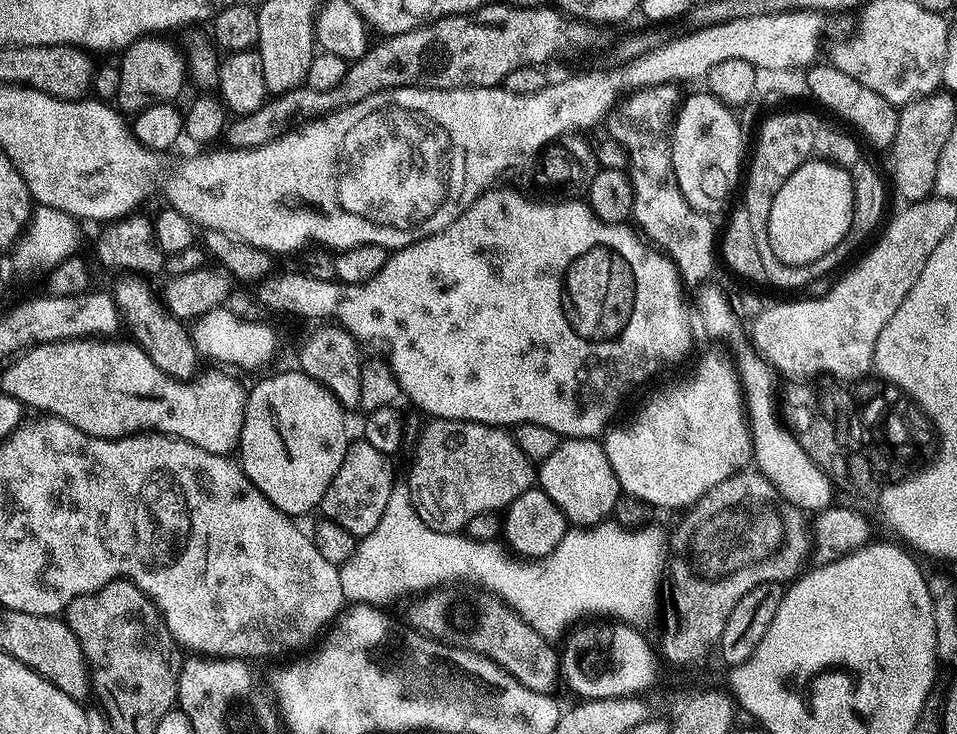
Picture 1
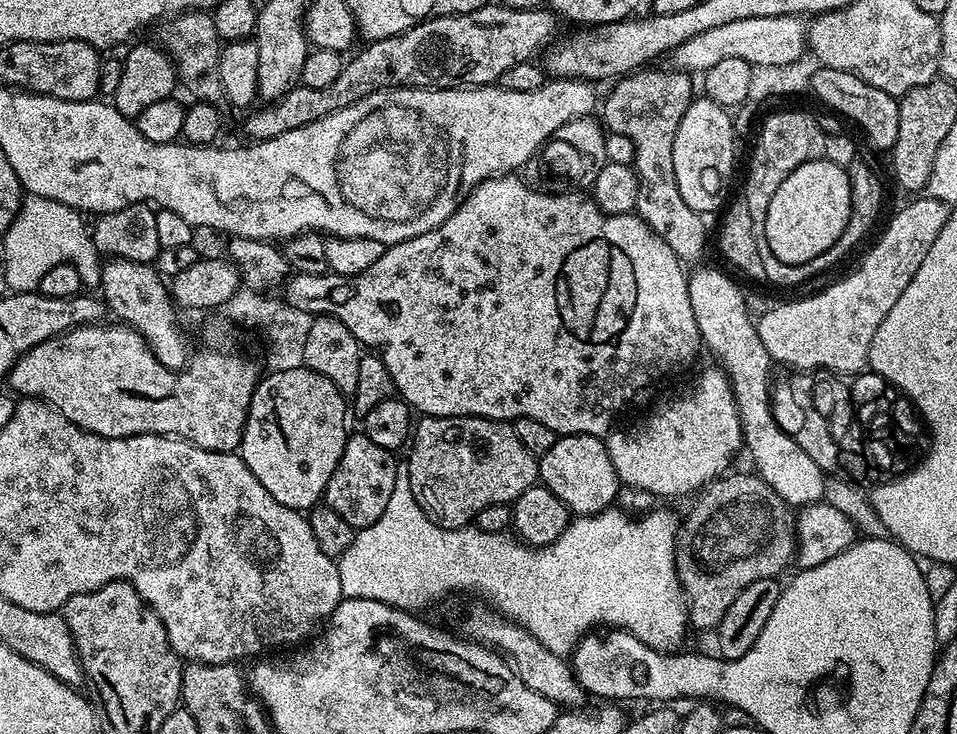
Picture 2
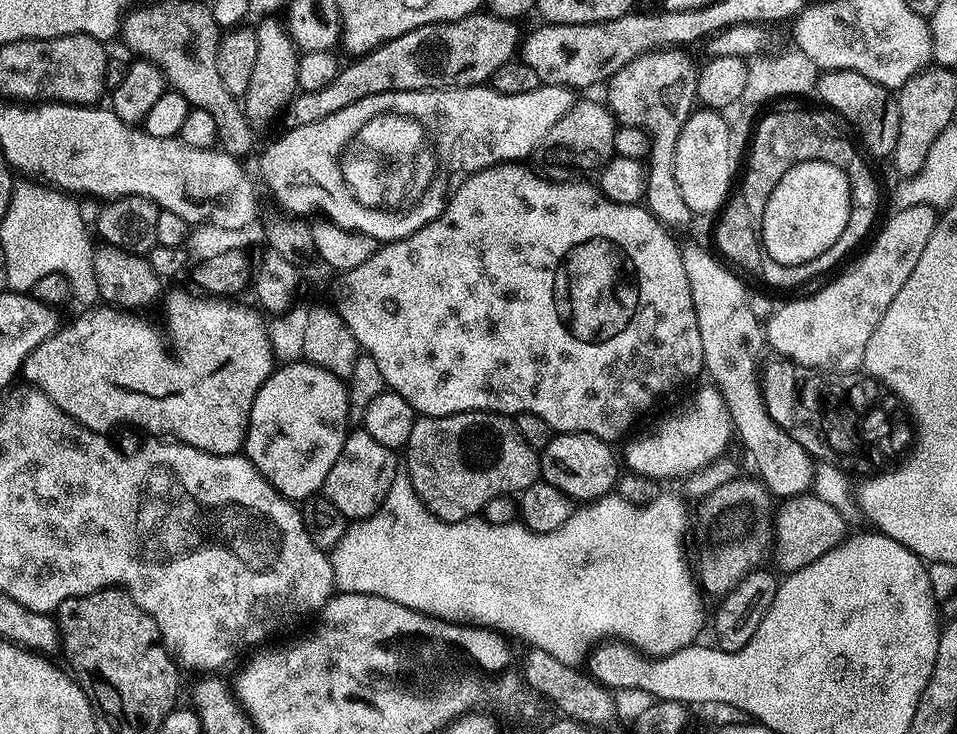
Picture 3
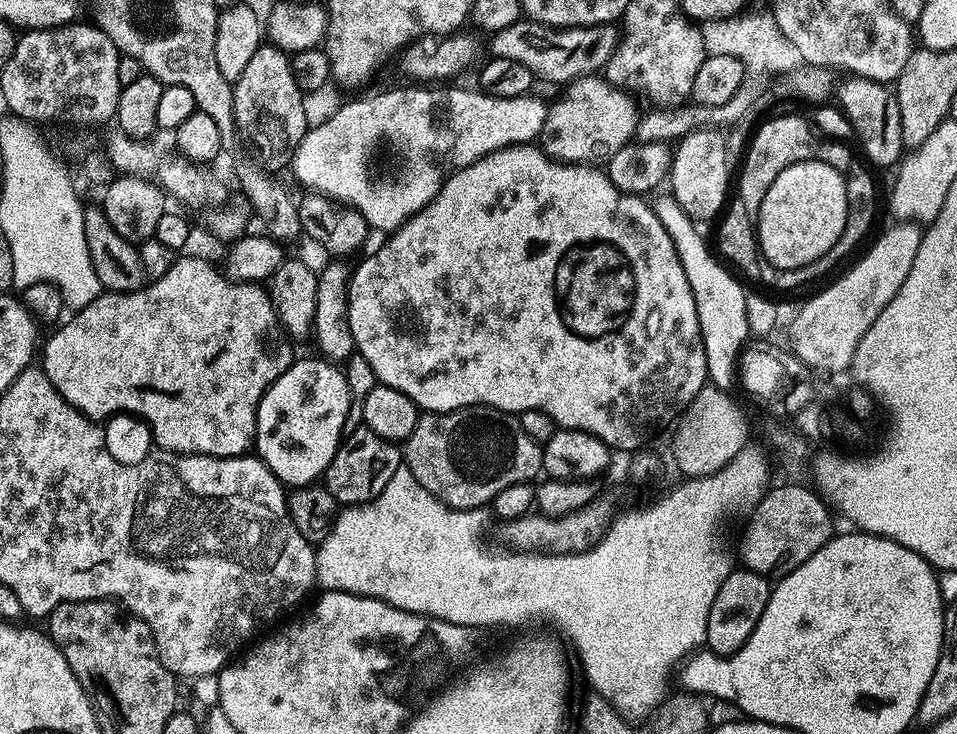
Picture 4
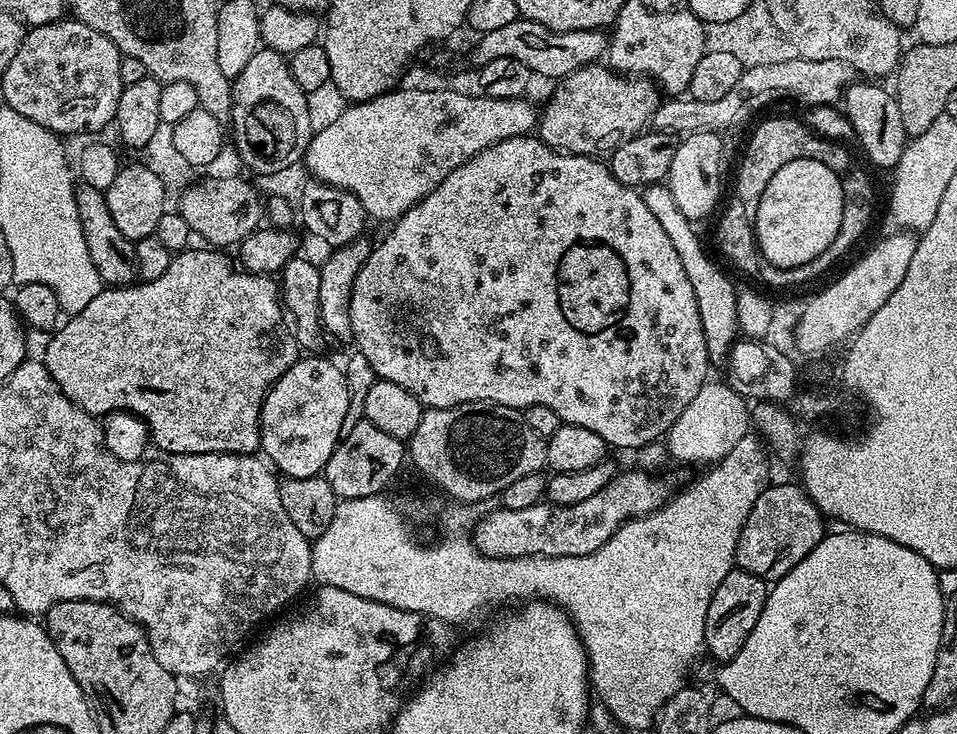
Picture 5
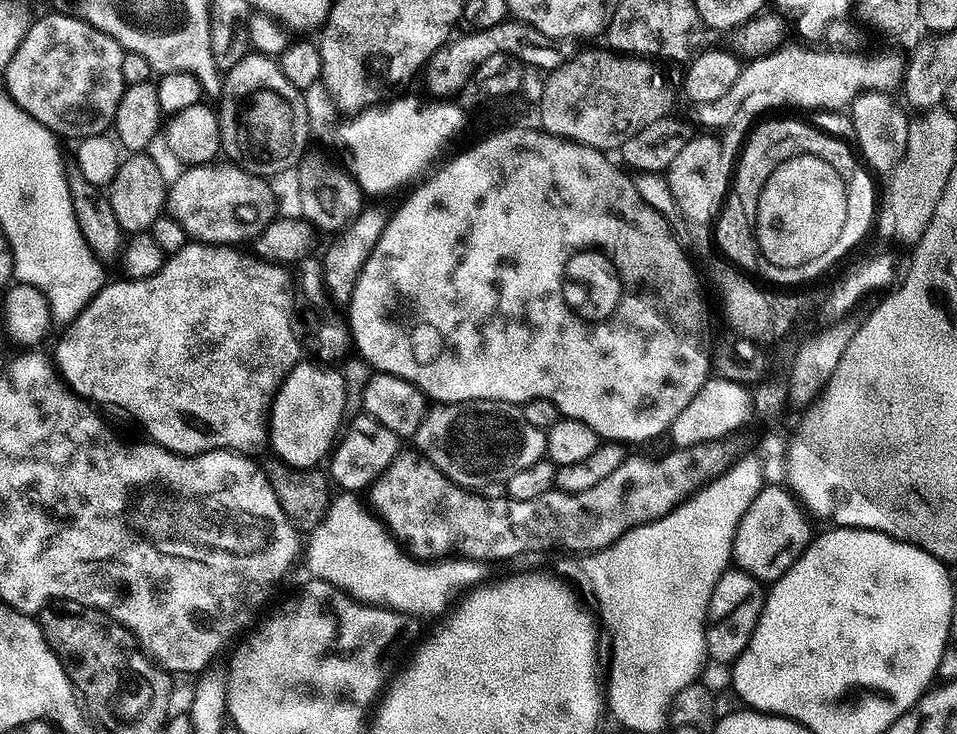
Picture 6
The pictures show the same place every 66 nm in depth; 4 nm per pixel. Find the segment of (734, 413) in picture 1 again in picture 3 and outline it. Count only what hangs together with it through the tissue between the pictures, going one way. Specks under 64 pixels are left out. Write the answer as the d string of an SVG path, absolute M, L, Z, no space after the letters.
M715 386L707 387L697 394L689 412L666 421L653 436L644 436L629 446L628 453L622 456L627 471L657 478L684 478L718 460L725 453L724 447L734 438L732 419L726 410L724 399L720 397L720 391Z

